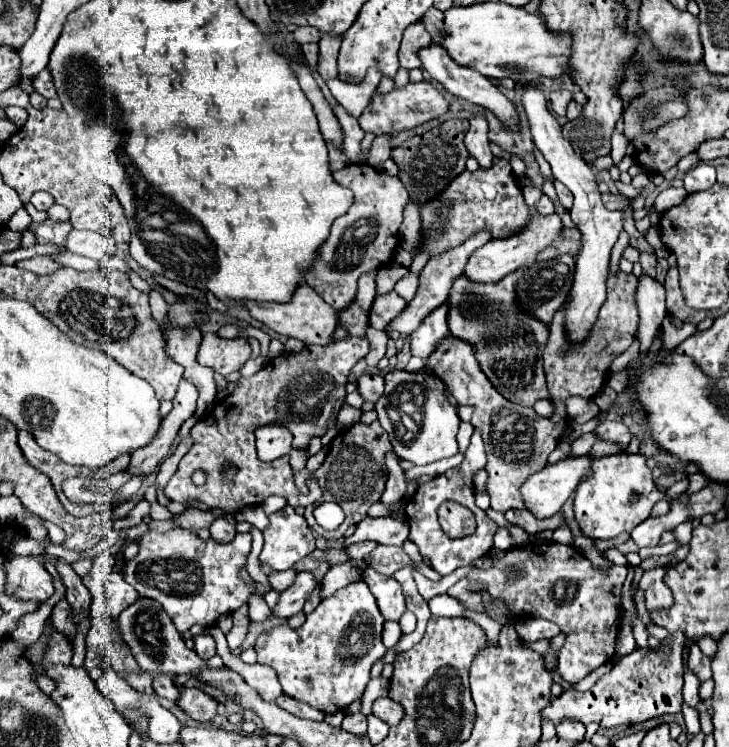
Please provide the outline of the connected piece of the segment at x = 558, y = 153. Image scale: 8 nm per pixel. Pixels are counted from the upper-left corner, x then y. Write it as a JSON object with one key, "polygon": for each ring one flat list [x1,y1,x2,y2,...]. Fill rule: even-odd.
{"polygon":[[530,87,524,97,524,109,530,121,532,137,538,147,538,151,544,155,544,159,552,167,552,175,564,183,572,195,574,195,574,207,570,209,572,221,576,229,582,233,580,239,580,251,576,255,576,273,574,283,566,301,566,315,564,315,564,329,566,329,566,345,562,347,562,355,570,355,574,349,582,347,598,319,598,311,606,299,606,279,608,279,608,261,610,251,622,231,622,213,620,211,608,211,600,201,600,191,596,185,596,177,590,169,590,165,574,153,572,145,562,137,562,127,556,121,556,117,548,111,544,93,540,89]]}

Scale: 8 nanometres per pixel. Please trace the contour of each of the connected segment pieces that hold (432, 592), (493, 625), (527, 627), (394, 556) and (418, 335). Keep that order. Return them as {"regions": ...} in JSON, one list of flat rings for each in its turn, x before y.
{"regions":[[[471,566,460,567,460,569,456,569,456,571,453,571,450,575,442,577,440,581,430,581,430,579,426,579,422,573,414,571,414,579,416,579,416,585,418,585,418,593,420,593,426,601,430,601,432,597,436,597,436,595,440,595,440,593,446,593,456,581,460,581,462,577,466,577,466,573,472,569]],[[464,611,462,613,462,617,464,619,470,619,470,621,474,621,478,627,482,627,484,629,484,633,486,633,486,637,488,637,488,641,492,641,492,643,498,643,496,639,498,639,498,633,500,633,500,629,502,629,502,623,498,623,496,619,492,619,492,617,488,617,488,615,482,615,482,613,468,613,468,611]],[[520,619,516,625,518,635,522,637,522,641,526,643,534,643,540,639,552,639,554,635,560,633,558,625,546,621,546,619]],[[378,545,372,551,372,563,374,569,380,571,382,575,394,575,400,567,414,567,414,561,404,553,402,547,392,547,392,545]],[[448,301,436,307,424,323,420,323,418,331,412,333,412,355,426,359,434,349,434,343,440,341,448,333]]]}

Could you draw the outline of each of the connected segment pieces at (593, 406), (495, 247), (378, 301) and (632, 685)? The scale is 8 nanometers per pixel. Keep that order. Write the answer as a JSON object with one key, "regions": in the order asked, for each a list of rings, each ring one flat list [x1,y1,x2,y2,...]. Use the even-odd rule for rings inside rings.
{"regions":[[[572,397,572,399,566,399,566,411,568,411,568,419,583,424,594,419,600,413,600,407,593,399]],[[552,213,548,217,534,217,532,223,528,225,528,229,522,231,520,235,514,235,510,239,492,239,488,245,476,249,472,253,472,257,468,259,462,275,466,279,476,281,476,283,496,283,502,277,506,277,508,273,520,269,522,265,534,263,536,255,542,249,546,249,548,245,552,245,552,241,560,235,560,231,562,231,562,221,560,221,560,217,556,213]],[[396,291,386,293,382,297,376,297,372,311,370,311,370,325,374,329,384,331,388,327,388,323,392,319,396,319,396,315,400,315,400,311,404,311,406,305,408,305,408,301,402,299]],[[676,631,668,639,664,639,666,649,636,649,634,653,622,657,614,663,612,671,606,673,598,683,586,691,564,691,560,699,554,699,544,711,542,717,548,717,558,725,562,719,578,719,584,725,598,723,600,727,618,727,618,725,636,725,644,723,652,717,660,717,666,713,682,711,682,643,686,641,684,633]]]}

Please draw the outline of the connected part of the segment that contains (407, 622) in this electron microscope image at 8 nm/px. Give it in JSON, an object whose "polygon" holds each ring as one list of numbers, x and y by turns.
{"polygon":[[406,611,399,620,399,625,403,634,411,633,415,630,416,627,416,617,410,612]]}

